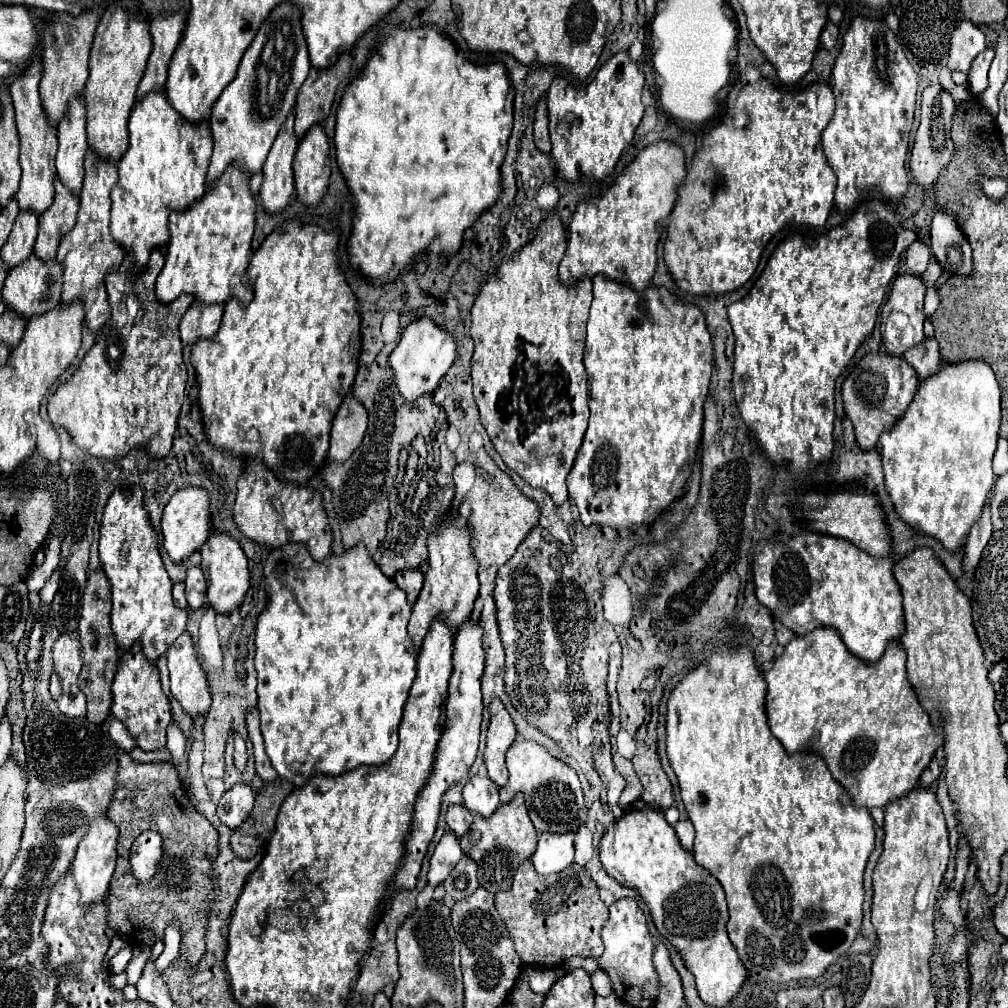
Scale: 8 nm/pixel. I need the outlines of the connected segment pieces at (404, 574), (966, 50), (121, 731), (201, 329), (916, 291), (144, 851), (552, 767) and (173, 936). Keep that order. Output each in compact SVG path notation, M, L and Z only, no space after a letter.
M412 568L412 570L400 570L396 572L394 580L400 584L400 588L404 588L408 592L408 602L414 604L418 594L420 594L420 588L422 588L422 582L424 582L424 574L420 568Z
M960 20L960 24L952 32L950 40L950 71L960 71L968 74L972 61L986 48L986 36L980 32L976 24L970 20Z
M116 718L110 720L110 736L112 736L112 740L116 742L116 746L124 748L126 752L132 752L132 748L136 746L136 742L134 742L132 736L130 736L130 732L128 732L128 730L124 728L124 724L120 724Z
M192 304L180 320L182 344L194 344L198 338L212 338L220 326L222 314L224 304L216 304L216 308L200 308L200 304Z
M900 272L894 278L892 292L888 302L882 308L882 322L880 322L880 332L882 332L882 346L888 354L892 356L902 356L908 348L914 348L924 340L924 296L926 296L926 284L922 276L910 274L910 272Z
M142 832L132 844L130 852L130 864L132 872L140 882L148 882L156 870L160 870L160 858L162 858L162 840L156 832Z
M516 740L506 752L506 764L510 780L504 788L500 788L500 800L502 804L508 804L518 792L522 792L526 796L530 820L538 832L576 832L586 822L588 810L584 804L580 780L568 764L554 758L548 754L548 750L532 740Z
M172 922L166 926L164 942L166 942L166 948L158 956L158 964L156 964L160 970L166 970L170 966L170 962L178 956L178 950L180 950L180 924L178 922Z

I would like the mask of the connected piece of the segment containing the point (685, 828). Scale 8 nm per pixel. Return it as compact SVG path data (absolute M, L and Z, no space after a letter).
M680 820L674 824L674 830L676 830L676 836L680 840L680 844L684 846L684 850L692 852L692 840L694 840L694 826L690 820Z

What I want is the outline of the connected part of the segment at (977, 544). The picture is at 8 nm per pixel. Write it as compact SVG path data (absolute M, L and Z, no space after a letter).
M988 496L988 504L984 504L984 512L980 514L980 520L972 526L972 532L968 534L968 540L964 544L966 550L966 560L964 560L964 572L972 572L972 568L976 568L982 550L986 548L990 536L992 536L992 522L990 522L990 496Z

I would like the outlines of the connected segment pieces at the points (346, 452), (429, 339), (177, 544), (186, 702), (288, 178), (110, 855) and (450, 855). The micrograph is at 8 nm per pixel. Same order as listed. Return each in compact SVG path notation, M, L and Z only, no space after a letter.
M352 392L344 396L334 420L332 420L332 432L330 432L330 460L344 462L362 442L368 426L368 412L358 402Z
M422 316L412 320L398 346L390 354L390 366L394 370L394 382L400 390L400 394L408 400L414 402L420 394L424 392L434 392L440 384L440 378L448 372L456 358L456 342L450 332L442 330L430 316Z
M182 488L178 490L166 504L162 514L162 534L164 548L174 562L186 560L192 552L196 552L210 536L210 498L206 488Z
M182 632L174 644L168 648L166 652L168 658L168 670L170 670L170 690L176 696L176 700L182 704L182 708L194 718L196 714L206 714L212 702L212 694L210 694L210 686L208 686L208 678L206 672L198 660L192 636L188 632Z
M294 110L282 124L270 152L264 162L264 182L260 188L260 198L264 210L270 214L282 212L294 194L294 172L292 162L298 148L298 138L294 134Z
M96 816L96 820L88 822L88 832L80 840L72 862L72 874L76 884L80 886L80 892L82 892L80 902L84 908L88 908L92 902L100 900L108 892L114 866L116 866L116 840L118 840L118 828L116 824L112 824L108 816Z
M446 832L440 842L436 844L432 856L430 856L430 872L428 872L428 884L432 888L440 886L448 874L452 872L452 868L460 862L460 858L464 856L458 838L452 832Z

